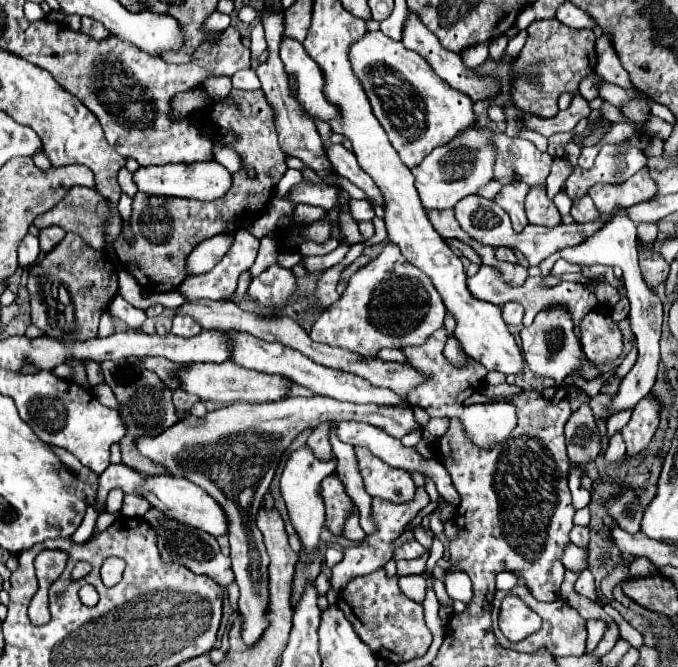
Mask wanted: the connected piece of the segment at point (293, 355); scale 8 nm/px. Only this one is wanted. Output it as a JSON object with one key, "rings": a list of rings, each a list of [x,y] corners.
{"rings":[[[218,330],[218,332],[226,338],[228,350],[230,350],[230,360],[234,360],[236,364],[258,370],[258,372],[266,372],[266,374],[282,374],[282,376],[290,378],[292,382],[296,382],[304,388],[310,388],[314,394],[328,396],[334,400],[346,400],[346,402],[356,402],[356,404],[378,404],[378,406],[396,406],[396,404],[408,402],[406,398],[394,394],[388,388],[376,388],[368,380],[362,380],[360,376],[316,364],[310,358],[306,358],[304,354],[300,354],[298,350],[286,348],[278,342],[264,342],[264,340],[254,338],[252,334],[238,332],[238,330]]]}

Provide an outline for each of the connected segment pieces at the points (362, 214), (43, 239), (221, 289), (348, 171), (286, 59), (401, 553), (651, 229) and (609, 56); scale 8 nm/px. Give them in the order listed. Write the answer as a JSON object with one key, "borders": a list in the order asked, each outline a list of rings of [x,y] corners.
{"borders":[[[[350,200],[350,208],[352,208],[352,216],[354,220],[374,220],[374,206],[368,200]]],[[[48,226],[48,228],[42,228],[40,234],[38,234],[38,240],[40,240],[40,250],[42,252],[50,252],[62,238],[64,238],[64,230],[60,226]]],[[[210,270],[206,274],[186,278],[178,290],[188,296],[188,300],[228,300],[236,290],[238,278],[244,270]]],[[[328,144],[328,160],[332,164],[332,168],[346,176],[352,184],[356,184],[360,190],[366,192],[366,196],[376,204],[376,206],[386,206],[382,202],[382,192],[378,190],[378,186],[374,184],[374,180],[358,166],[358,160],[354,158],[354,152],[344,148],[342,144]]],[[[282,38],[280,58],[286,66],[286,76],[290,84],[296,84],[298,104],[314,122],[318,122],[320,98],[324,98],[322,70],[318,70],[314,60],[306,54],[304,46],[292,38]]],[[[412,540],[412,542],[406,542],[404,546],[400,546],[400,548],[396,548],[394,550],[394,562],[398,562],[398,560],[402,560],[402,558],[420,558],[420,556],[424,556],[426,554],[426,548],[422,548],[416,540]]],[[[654,222],[654,224],[636,224],[636,228],[638,228],[638,240],[642,240],[642,242],[646,242],[646,244],[650,244],[650,242],[654,242],[654,238],[658,236],[658,224]]],[[[604,34],[596,40],[596,56],[598,56],[598,64],[596,64],[596,72],[606,80],[606,82],[614,82],[622,88],[630,88],[630,76],[626,74],[626,70],[622,70],[620,58],[610,42],[610,38]]]]}

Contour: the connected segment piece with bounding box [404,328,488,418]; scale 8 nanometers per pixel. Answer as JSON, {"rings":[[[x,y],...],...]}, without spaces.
{"rings":[[[446,328],[434,332],[426,344],[422,346],[414,346],[414,348],[404,348],[404,354],[408,358],[408,362],[414,366],[414,368],[420,368],[424,370],[430,380],[426,384],[420,384],[418,388],[414,388],[408,396],[410,396],[410,404],[420,404],[422,408],[426,408],[426,412],[430,414],[430,418],[442,418],[442,416],[458,416],[460,408],[462,408],[462,402],[474,394],[482,384],[484,384],[484,378],[488,374],[488,370],[478,364],[478,362],[470,362],[468,368],[464,370],[458,370],[454,366],[450,366],[442,354],[442,348],[444,348],[444,342],[446,342]]]}

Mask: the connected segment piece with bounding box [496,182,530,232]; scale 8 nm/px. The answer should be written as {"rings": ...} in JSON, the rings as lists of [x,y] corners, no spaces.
{"rings":[[[510,182],[496,196],[496,204],[502,206],[508,212],[516,232],[520,232],[526,226],[526,212],[524,212],[526,192],[530,192],[528,184],[524,184],[524,182]]]}

